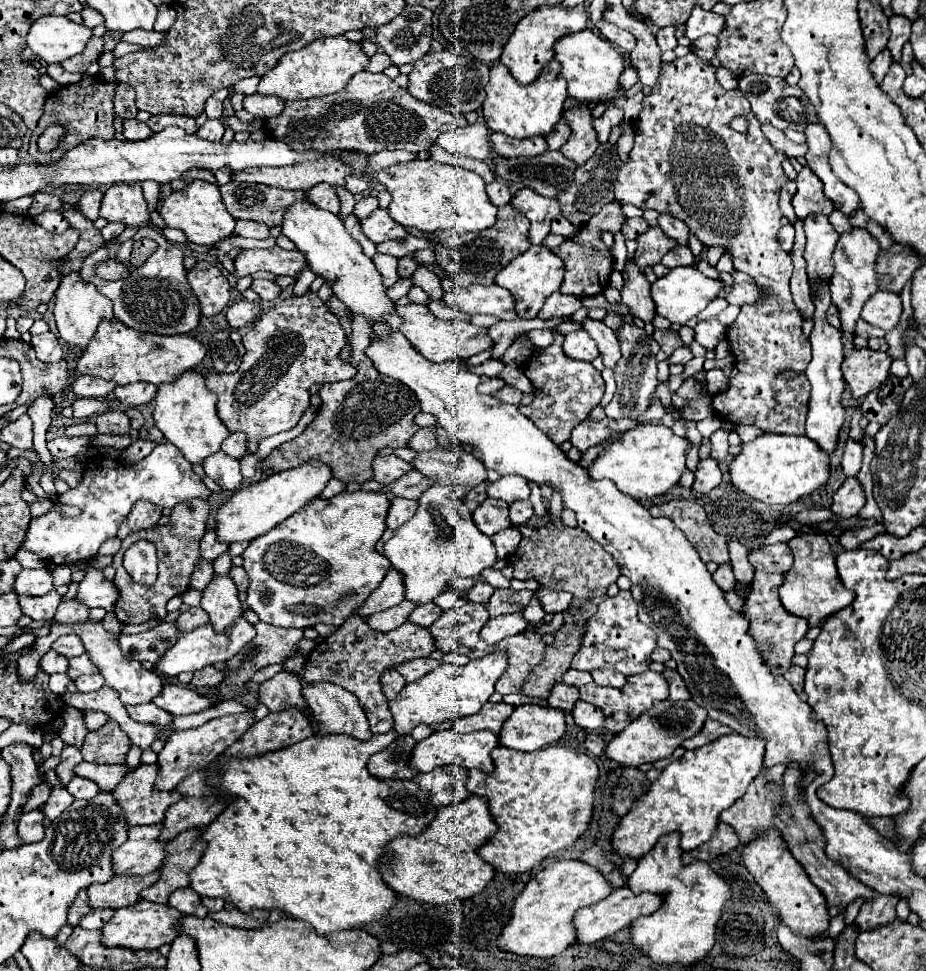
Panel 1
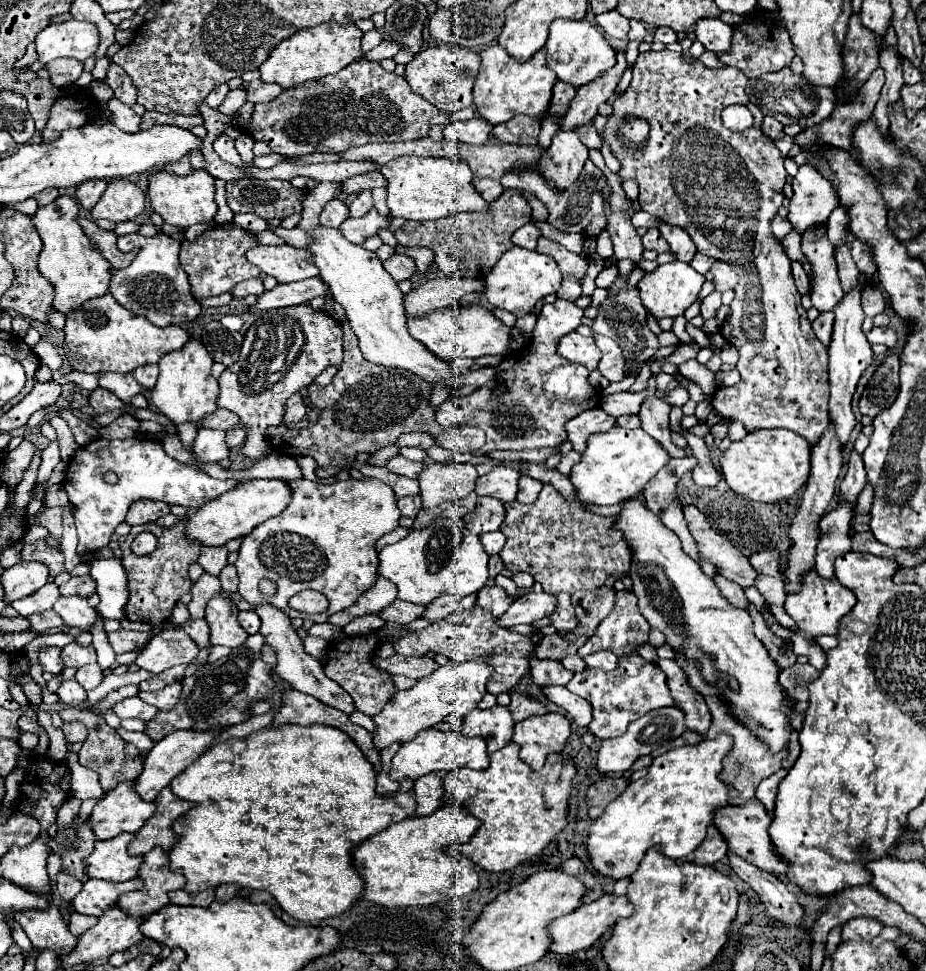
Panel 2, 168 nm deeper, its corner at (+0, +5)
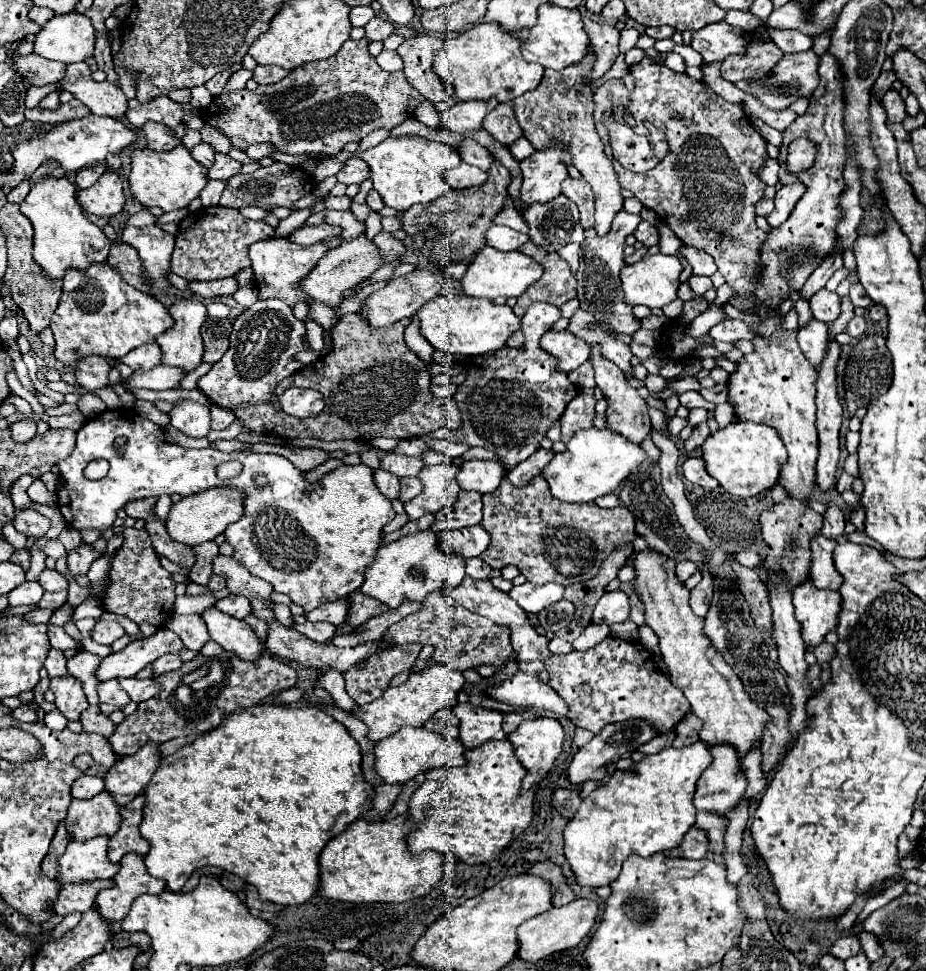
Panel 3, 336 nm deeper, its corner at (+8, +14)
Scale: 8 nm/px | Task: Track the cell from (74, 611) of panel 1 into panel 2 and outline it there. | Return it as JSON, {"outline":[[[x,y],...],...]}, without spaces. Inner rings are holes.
{"outline":[[[79,576],[79,578],[71,578],[67,584],[59,586],[63,596],[81,596],[81,598],[89,598],[91,594],[95,594],[95,580],[89,576]]]}

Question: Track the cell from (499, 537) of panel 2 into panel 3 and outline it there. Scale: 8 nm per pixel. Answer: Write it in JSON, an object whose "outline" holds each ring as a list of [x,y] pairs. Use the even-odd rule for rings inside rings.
{"outline":[[[479,525],[465,527],[459,531],[443,531],[437,535],[437,539],[443,551],[455,553],[455,557],[465,557],[465,559],[479,557],[489,545],[489,535]]]}

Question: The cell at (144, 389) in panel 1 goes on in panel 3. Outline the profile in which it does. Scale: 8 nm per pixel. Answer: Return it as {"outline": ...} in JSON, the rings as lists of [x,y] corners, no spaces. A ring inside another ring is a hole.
{"outline":[[[153,341],[151,345],[141,345],[139,349],[133,349],[121,361],[125,365],[129,365],[131,369],[139,371],[139,369],[153,369],[155,365],[161,365],[161,359],[163,359],[163,353],[161,353],[159,345],[155,345],[155,341]]]}

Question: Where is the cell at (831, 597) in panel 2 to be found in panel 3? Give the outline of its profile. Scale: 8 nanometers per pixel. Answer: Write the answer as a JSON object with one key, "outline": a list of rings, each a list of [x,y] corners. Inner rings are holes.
{"outline":[[[805,581],[793,591],[793,607],[805,645],[817,647],[823,643],[825,635],[837,627],[841,595],[837,591],[817,589],[811,581]]]}

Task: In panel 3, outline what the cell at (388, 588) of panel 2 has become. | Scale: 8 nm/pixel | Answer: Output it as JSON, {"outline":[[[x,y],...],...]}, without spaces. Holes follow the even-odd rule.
{"outline":[[[341,599],[341,601],[331,601],[327,605],[319,605],[317,609],[305,613],[305,617],[313,623],[325,621],[325,623],[339,627],[339,625],[345,623],[345,617],[347,617],[347,601]]]}

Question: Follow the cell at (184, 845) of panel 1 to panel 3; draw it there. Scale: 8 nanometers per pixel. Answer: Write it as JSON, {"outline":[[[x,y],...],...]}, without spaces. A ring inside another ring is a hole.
{"outline":[[[127,853],[119,861],[119,865],[121,867],[119,867],[117,875],[113,877],[115,887],[99,891],[99,895],[95,899],[95,909],[111,925],[121,923],[125,919],[125,915],[131,909],[131,903],[139,895],[145,895],[145,893],[159,895],[165,891],[165,883],[147,873],[145,863],[139,855]]]}

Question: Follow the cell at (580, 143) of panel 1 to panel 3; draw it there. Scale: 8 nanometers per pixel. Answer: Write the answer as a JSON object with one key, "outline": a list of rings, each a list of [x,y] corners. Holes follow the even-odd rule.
{"outline":[[[555,145],[551,149],[535,151],[521,161],[523,185],[519,189],[521,203],[547,203],[561,195],[561,183],[567,177],[567,165],[571,165],[571,153],[565,147]]]}

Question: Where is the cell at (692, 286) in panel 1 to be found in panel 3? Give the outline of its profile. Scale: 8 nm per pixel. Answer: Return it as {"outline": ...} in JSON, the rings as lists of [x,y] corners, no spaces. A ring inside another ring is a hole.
{"outline":[[[651,255],[645,257],[633,265],[625,265],[621,277],[621,287],[623,287],[623,301],[627,305],[645,305],[649,309],[653,307],[665,307],[673,299],[677,299],[677,289],[679,289],[679,273],[683,271],[683,265],[679,263],[677,257],[673,255]]]}

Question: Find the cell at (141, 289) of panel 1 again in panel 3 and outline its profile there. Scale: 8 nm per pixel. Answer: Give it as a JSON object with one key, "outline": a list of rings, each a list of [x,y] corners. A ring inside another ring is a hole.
{"outline":[[[157,225],[149,227],[125,227],[121,241],[129,243],[139,251],[139,257],[143,261],[145,275],[149,277],[153,289],[167,289],[167,271],[169,271],[169,259],[173,253],[173,241],[175,237],[159,229]]]}

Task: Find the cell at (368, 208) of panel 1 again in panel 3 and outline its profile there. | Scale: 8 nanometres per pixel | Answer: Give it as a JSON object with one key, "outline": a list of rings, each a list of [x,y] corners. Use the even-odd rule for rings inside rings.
{"outline":[[[327,197],[325,199],[325,209],[335,209],[335,211],[347,211],[351,207],[349,197]]]}

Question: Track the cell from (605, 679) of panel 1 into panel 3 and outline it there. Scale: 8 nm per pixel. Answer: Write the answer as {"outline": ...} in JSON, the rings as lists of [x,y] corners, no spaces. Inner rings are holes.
{"outline":[[[589,623],[583,633],[573,641],[573,647],[583,651],[583,649],[589,649],[597,643],[601,643],[605,637],[609,635],[609,627],[607,625],[595,625],[595,623]]]}

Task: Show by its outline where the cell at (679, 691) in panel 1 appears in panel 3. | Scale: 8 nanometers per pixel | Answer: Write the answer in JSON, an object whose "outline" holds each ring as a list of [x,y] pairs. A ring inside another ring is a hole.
{"outline":[[[689,713],[677,727],[675,727],[675,733],[677,733],[677,739],[673,741],[673,747],[675,749],[681,749],[681,747],[687,747],[687,745],[693,745],[695,741],[699,741],[699,729],[701,729],[701,721]]]}

